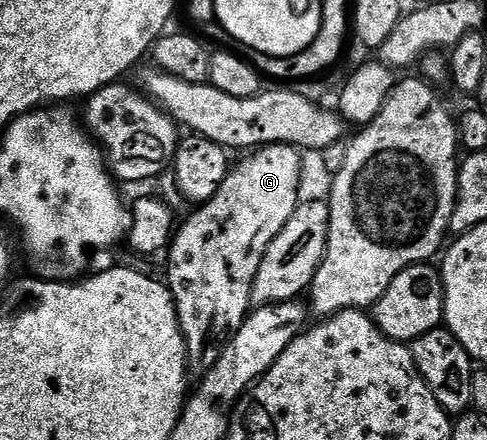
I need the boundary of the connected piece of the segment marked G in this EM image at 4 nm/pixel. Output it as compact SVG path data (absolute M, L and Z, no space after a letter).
M260 146L253 152L247 153L242 163L235 165L231 169L230 175L224 180L224 184L220 184L220 188L216 192L216 196L212 196L212 200L201 203L197 207L198 210L186 223L177 227L176 233L168 247L168 255L170 254L170 263L166 266L165 281L170 287L170 294L174 297L176 304L176 312L180 320L180 328L182 335L186 341L186 365L191 375L195 374L195 379L201 380L207 372L212 368L212 364L216 364L216 360L221 356L223 350L229 344L234 333L241 328L243 322L246 321L247 314L252 309L250 301L250 293L254 287L256 280L256 272L260 268L260 260L264 260L264 252L268 248L268 244L272 244L272 240L276 240L276 236L280 232L280 228L284 228L284 224L288 224L288 220L292 216L292 212L299 206L300 197L298 198L298 185L302 182L302 158L296 146Z

